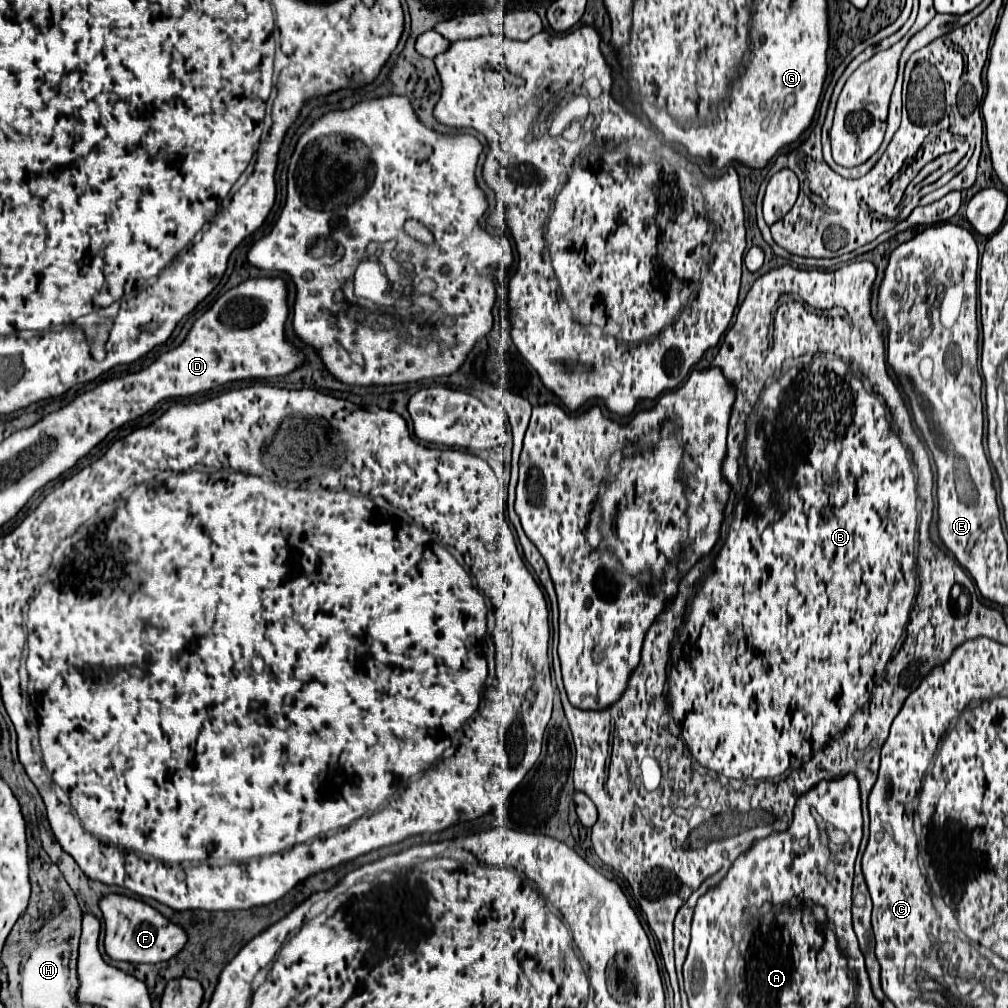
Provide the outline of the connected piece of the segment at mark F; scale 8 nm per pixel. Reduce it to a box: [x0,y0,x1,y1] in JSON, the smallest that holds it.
[100,894,186,964]

